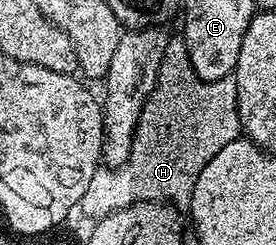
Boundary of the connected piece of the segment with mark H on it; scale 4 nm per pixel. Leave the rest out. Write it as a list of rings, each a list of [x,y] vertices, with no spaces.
[[[172,36],[153,95],[141,111],[129,159],[124,165],[100,167],[90,174],[81,209],[91,219],[98,219],[136,205],[138,201],[190,206],[191,192],[205,163],[240,133],[234,76],[223,77],[220,81],[201,80],[189,63],[187,44],[182,36]]]

